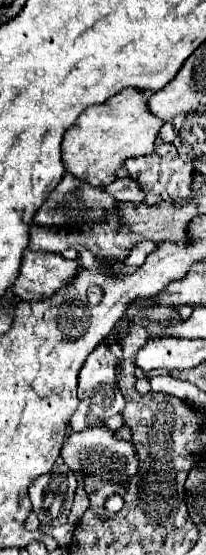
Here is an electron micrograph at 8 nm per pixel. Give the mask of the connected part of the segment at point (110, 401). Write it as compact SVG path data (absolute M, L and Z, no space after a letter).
M104 342L90 354L90 358L86 358L86 362L80 370L80 378L78 378L80 404L78 404L78 410L70 418L70 432L82 432L86 428L104 424L110 416L118 414L124 408L124 398L116 384L114 368L116 368L116 356L112 352L108 352Z

